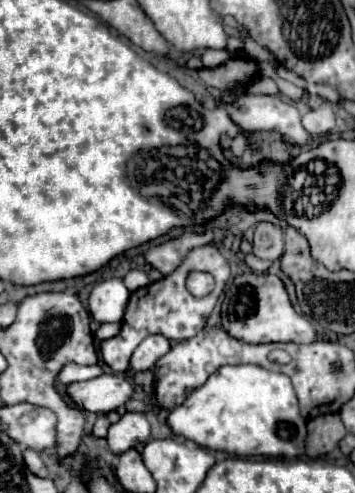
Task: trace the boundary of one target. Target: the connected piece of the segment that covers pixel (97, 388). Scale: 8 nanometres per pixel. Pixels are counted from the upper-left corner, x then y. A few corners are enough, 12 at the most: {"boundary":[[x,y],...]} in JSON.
{"boundary":[[125,375],[71,383],[65,395],[81,411],[109,413],[133,393]]}

